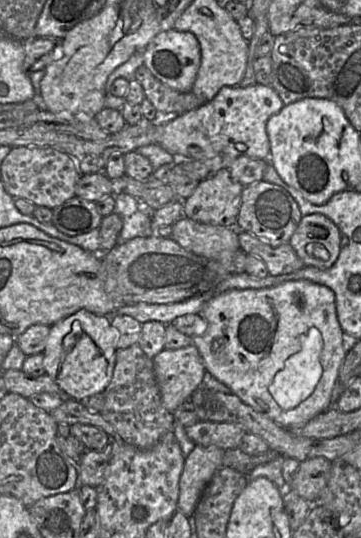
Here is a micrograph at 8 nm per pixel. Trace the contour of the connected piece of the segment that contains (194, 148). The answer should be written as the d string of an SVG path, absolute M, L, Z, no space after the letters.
M256 83L248 87L223 86L211 101L196 109L176 117L150 121L156 125L159 132L157 144L174 156L174 164L181 163L185 159L209 158L219 154L270 160L270 141L266 132L266 125L269 118L278 113L283 106L282 99L271 85Z

